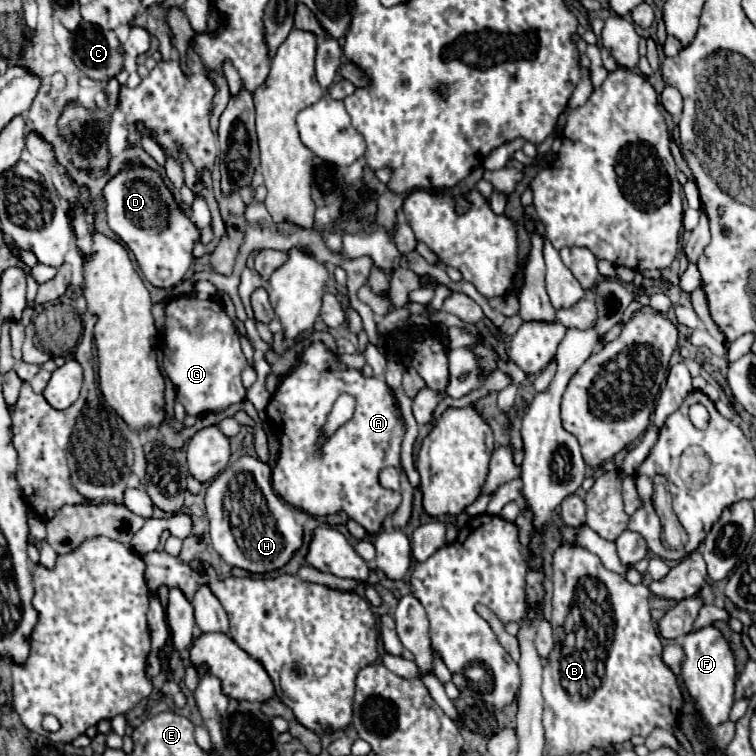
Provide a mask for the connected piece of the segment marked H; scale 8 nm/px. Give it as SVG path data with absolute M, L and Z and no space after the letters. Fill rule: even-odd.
M242 455L236 463L214 477L206 489L206 511L210 519L210 539L216 553L230 567L248 573L266 575L282 569L304 543L304 527L296 521L294 507L282 501L272 489L270 465L252 455ZM248 497L254 497L254 505L258 505L258 519L248 519ZM266 509L272 517L266 517Z

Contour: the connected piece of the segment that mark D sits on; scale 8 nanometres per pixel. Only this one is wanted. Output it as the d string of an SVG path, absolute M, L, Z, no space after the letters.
M130 167L118 173L104 189L106 221L120 241L134 253L142 275L154 285L170 289L184 281L192 261L190 253L200 237L194 223L176 207L170 189L152 169Z

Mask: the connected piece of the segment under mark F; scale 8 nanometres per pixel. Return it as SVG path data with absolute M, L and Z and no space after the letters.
M708 625L696 633L688 633L682 641L682 647L684 647L686 657L684 657L684 663L680 669L680 677L704 721L702 727L712 729L716 725L726 723L732 703L734 703L734 681L736 681L734 655L730 651L726 639L720 635L720 631L716 627Z

